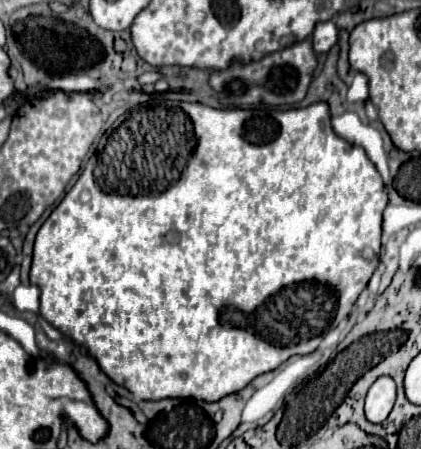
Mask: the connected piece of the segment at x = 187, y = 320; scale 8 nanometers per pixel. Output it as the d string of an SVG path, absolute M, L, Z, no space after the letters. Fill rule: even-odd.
M159 98L127 110L103 134L97 152L87 160L75 186L37 232L31 284L41 288L39 314L65 336L83 344L99 362L101 370L133 396L141 400L197 398L217 402L227 394L243 390L255 376L275 370L287 358L317 350L325 330L337 326L351 314L353 304L379 266L385 206L387 192L375 164L361 146L349 144L333 132L329 106L325 102L291 110L219 110L199 102L171 102ZM269 332L275 340L287 340L287 346L267 342L265 336L269 336Z

